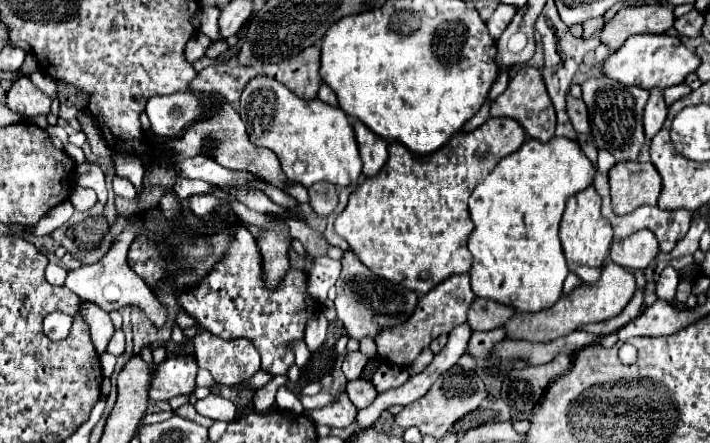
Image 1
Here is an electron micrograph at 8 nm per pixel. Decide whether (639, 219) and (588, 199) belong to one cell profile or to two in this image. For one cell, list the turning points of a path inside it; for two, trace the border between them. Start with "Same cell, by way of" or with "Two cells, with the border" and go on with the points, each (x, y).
Two cells, with the border (593, 184), (602, 196), (602, 215), (612, 224), (613, 241)

